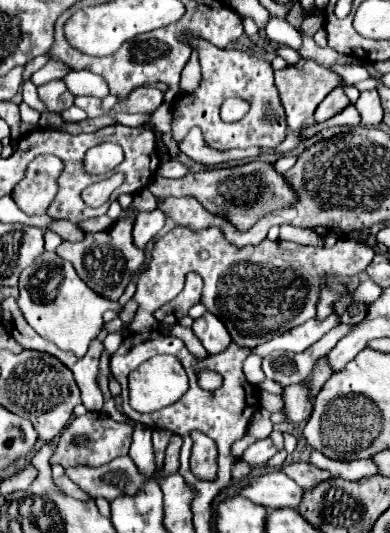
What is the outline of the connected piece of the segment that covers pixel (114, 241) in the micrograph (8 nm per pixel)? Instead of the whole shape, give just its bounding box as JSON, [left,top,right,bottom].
[58,216,144,300]

